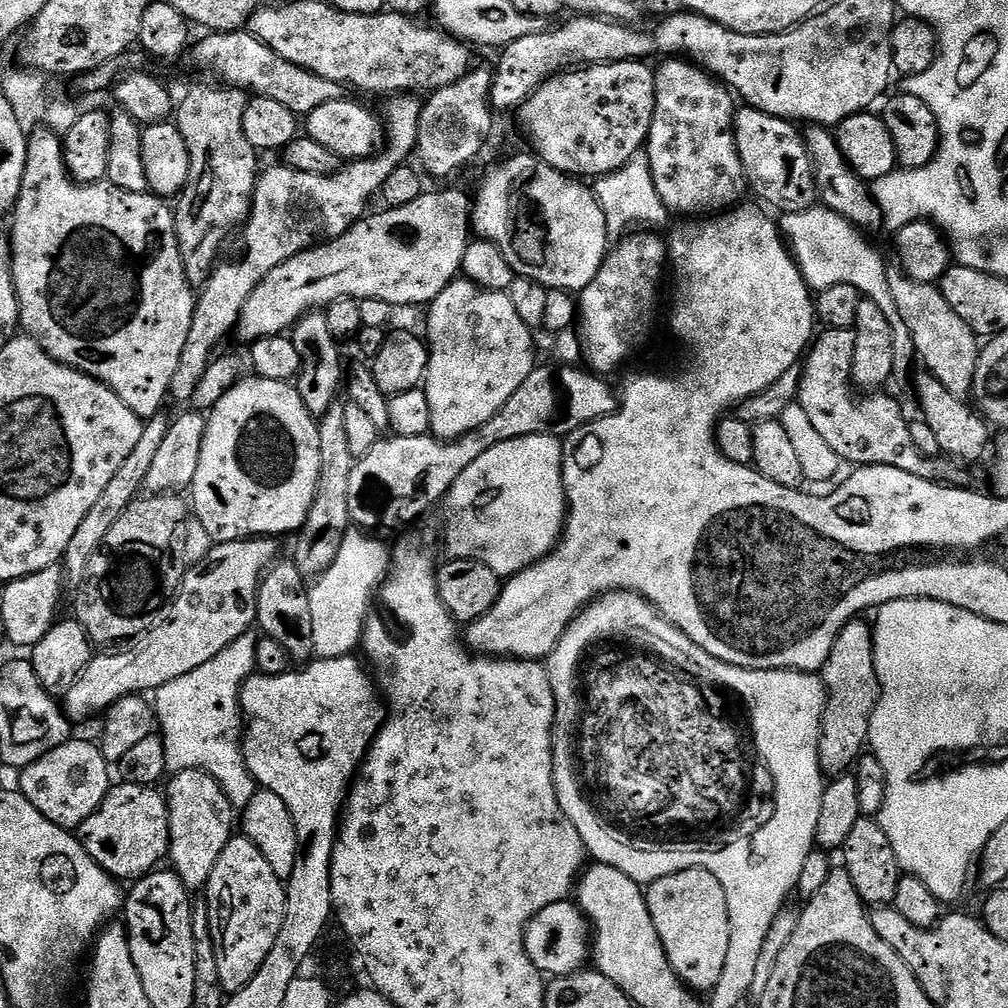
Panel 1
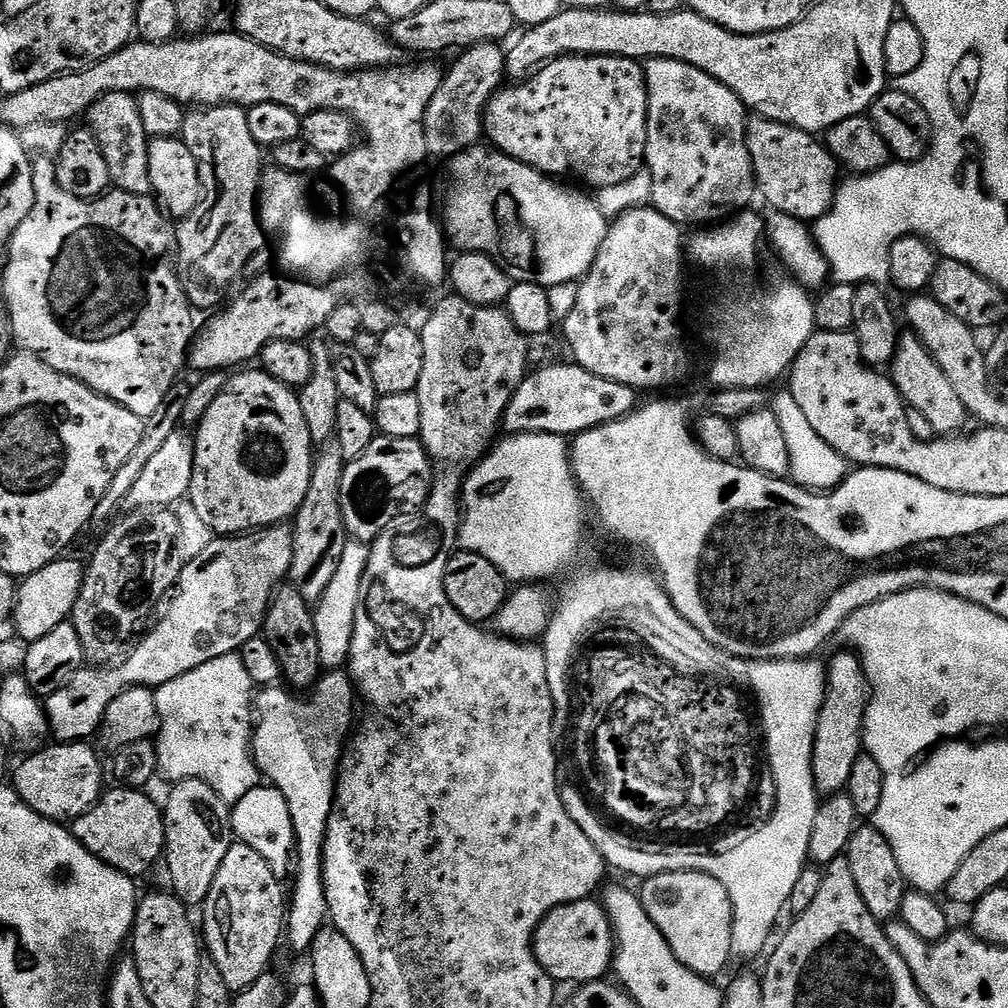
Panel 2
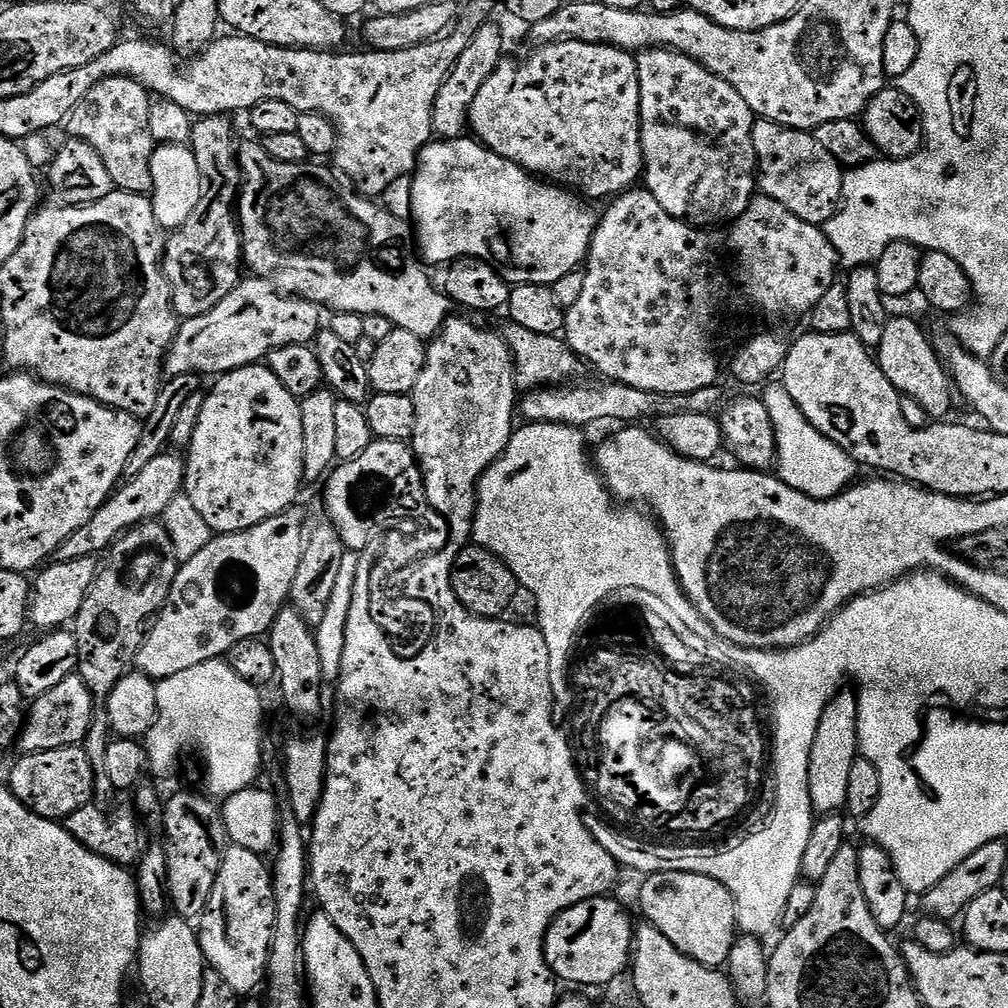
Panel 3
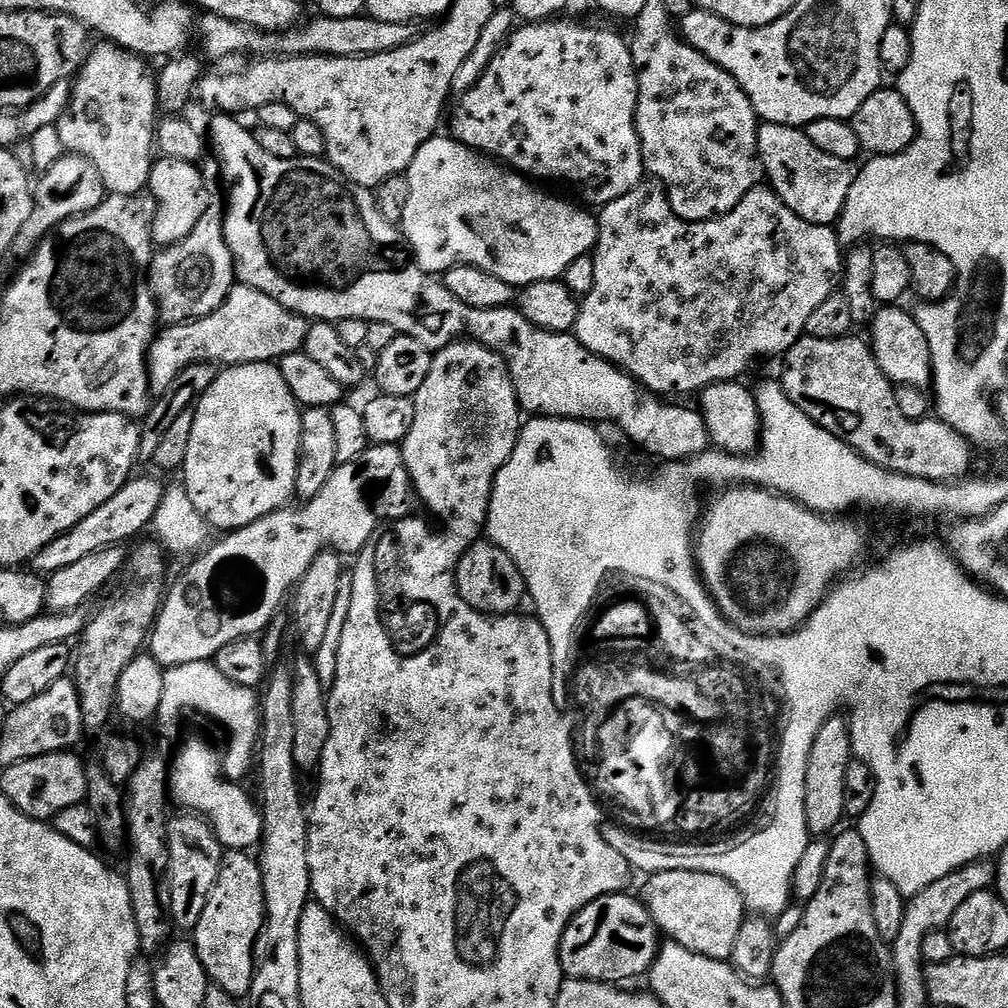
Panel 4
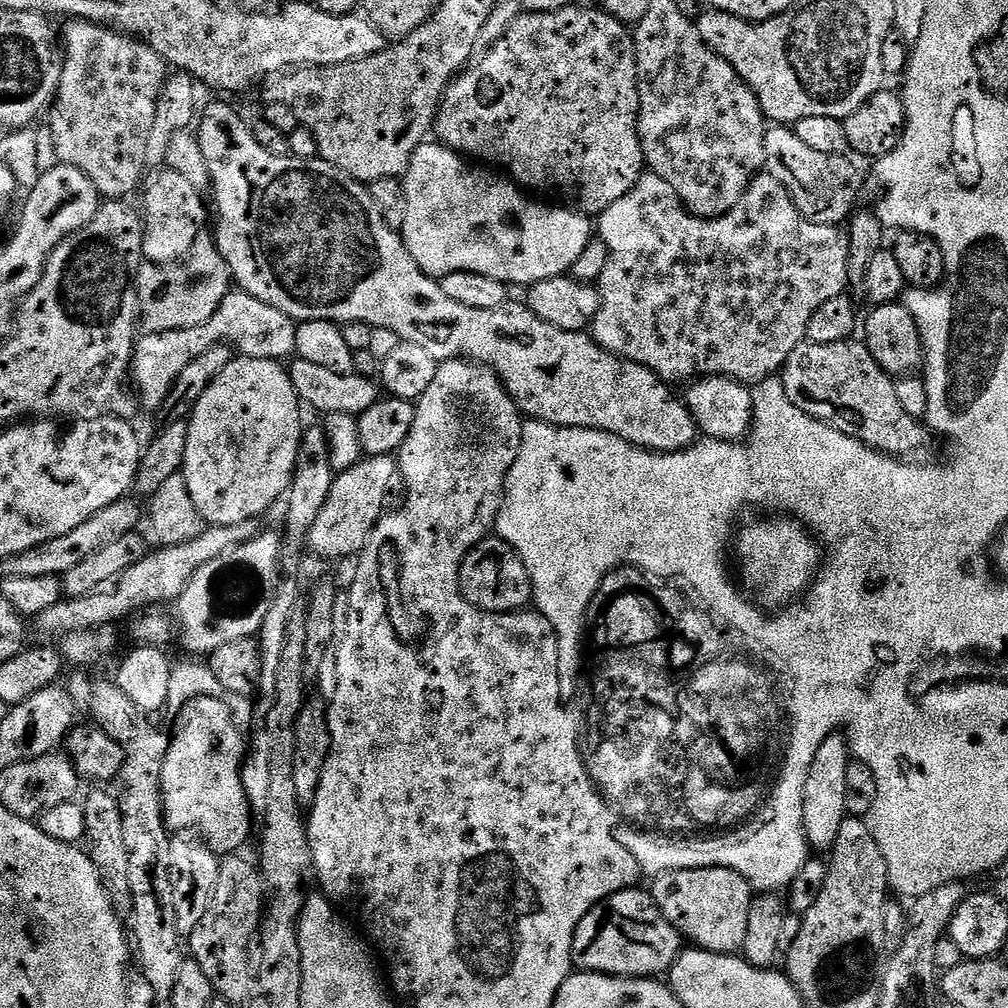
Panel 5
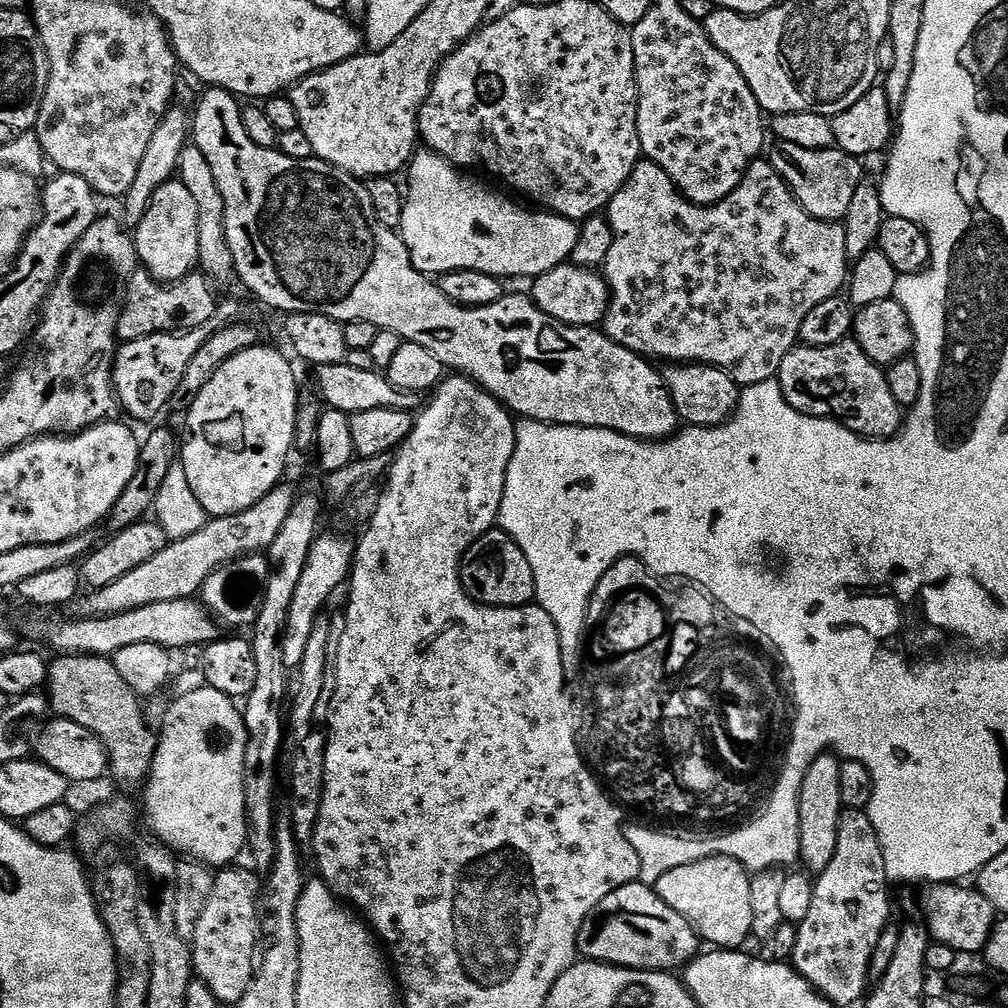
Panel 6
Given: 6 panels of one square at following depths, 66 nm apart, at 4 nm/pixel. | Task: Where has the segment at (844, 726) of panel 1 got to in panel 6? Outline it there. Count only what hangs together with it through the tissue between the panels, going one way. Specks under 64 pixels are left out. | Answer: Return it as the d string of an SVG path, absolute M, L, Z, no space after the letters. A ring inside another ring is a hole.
M825 754L814 758L802 778L798 798L799 863L812 874L822 873L826 866L830 866L831 860L834 859L834 849L838 846L838 822L844 808L838 783L839 769L840 760L835 755Z

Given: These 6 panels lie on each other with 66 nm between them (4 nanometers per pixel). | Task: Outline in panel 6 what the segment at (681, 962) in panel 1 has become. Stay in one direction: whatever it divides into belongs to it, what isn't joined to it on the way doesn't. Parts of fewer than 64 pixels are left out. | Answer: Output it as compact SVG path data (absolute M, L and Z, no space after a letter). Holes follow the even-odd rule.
M705 854L701 860L690 860L686 866L662 874L654 889L662 902L689 920L701 941L709 940L709 945L720 950L740 950L752 936L751 881L748 869L734 858Z

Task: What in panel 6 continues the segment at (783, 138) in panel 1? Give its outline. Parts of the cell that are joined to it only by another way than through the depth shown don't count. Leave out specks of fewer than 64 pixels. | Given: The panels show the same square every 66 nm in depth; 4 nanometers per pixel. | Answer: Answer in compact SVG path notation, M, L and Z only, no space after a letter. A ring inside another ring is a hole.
M784 141L773 143L773 145L770 162L794 194L796 201L815 220L843 221L850 202L853 201L855 190L866 176L860 169L861 161L838 147L826 150L805 150L802 146L794 146L794 142Z

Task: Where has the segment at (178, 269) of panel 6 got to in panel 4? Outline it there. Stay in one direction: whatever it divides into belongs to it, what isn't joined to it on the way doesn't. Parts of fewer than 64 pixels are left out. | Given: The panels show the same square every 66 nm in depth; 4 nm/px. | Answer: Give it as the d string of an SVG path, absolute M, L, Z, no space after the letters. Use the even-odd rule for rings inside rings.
M165 156L153 163L147 191L152 192L153 198L156 199L156 212L154 208L150 223L153 241L160 246L182 242L186 234L194 230L194 225L198 223L198 218L206 211L208 205L208 191L203 171L197 165L173 156Z

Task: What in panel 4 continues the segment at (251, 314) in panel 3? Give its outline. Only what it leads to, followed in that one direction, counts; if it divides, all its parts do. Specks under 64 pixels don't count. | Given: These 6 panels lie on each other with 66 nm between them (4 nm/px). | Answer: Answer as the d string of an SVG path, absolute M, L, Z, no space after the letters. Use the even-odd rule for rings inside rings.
M237 283L214 314L185 324L169 324L157 335L148 348L148 383L153 393L161 394L169 390L170 384L191 364L219 362L231 366L279 362L286 354L303 349L308 325L309 321L303 316L286 310L286 306L274 302L270 294Z

